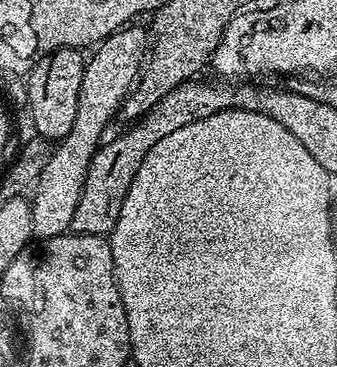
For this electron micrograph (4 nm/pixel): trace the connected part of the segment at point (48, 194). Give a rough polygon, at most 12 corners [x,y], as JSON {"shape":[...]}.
{"shape":[[121,28],[87,57],[74,126],[30,196],[37,241],[72,227],[86,170],[150,36]]}

